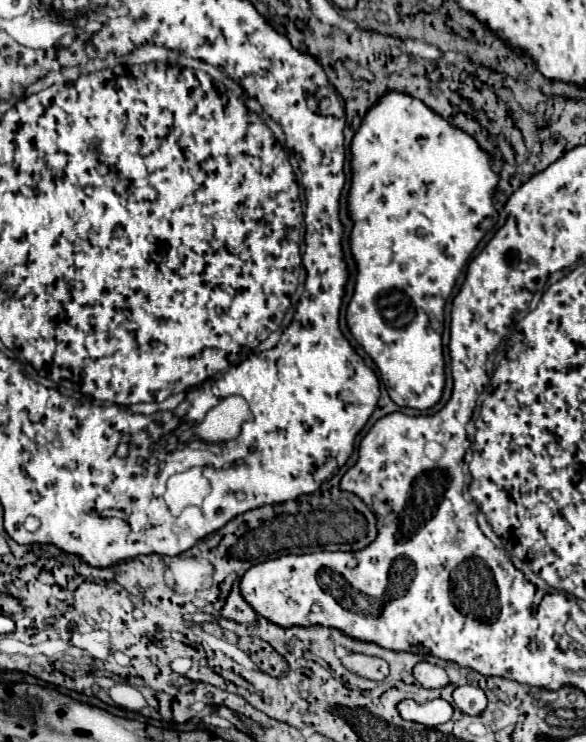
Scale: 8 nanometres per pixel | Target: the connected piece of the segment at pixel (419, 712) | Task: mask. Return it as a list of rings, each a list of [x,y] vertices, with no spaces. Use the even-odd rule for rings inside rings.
[[[414,700],[398,702],[398,714],[404,720],[420,722],[424,726],[438,726],[450,720],[452,706],[446,700],[430,700],[428,704],[416,704]]]

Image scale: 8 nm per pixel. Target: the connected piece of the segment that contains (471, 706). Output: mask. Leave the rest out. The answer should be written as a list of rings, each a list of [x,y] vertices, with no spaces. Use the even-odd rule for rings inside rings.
[[[458,686],[452,694],[454,698],[454,704],[466,712],[466,714],[480,714],[484,708],[486,708],[486,694],[482,688],[476,688],[476,686]]]

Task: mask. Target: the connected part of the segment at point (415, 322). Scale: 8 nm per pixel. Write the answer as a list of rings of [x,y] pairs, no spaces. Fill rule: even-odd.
[[[386,92],[380,96],[372,108],[368,108],[360,128],[356,130],[356,136],[352,140],[352,188],[348,194],[350,200],[350,212],[354,220],[352,230],[352,254],[358,264],[358,276],[356,276],[356,288],[354,296],[346,310],[346,320],[352,336],[360,346],[370,354],[374,364],[378,366],[382,374],[382,382],[386,386],[386,392],[398,406],[410,406],[418,410],[432,408],[444,392],[444,356],[442,356],[442,322],[444,322],[444,302],[450,296],[458,274],[466,266],[474,246],[482,240],[486,234],[484,220],[490,218],[490,212],[496,212],[494,208],[494,196],[496,196],[496,184],[500,182],[500,172],[494,170],[492,156],[480,148],[480,144],[462,128],[456,128],[448,124],[442,116],[436,116],[422,100],[416,100],[414,96],[408,96],[408,92]]]

